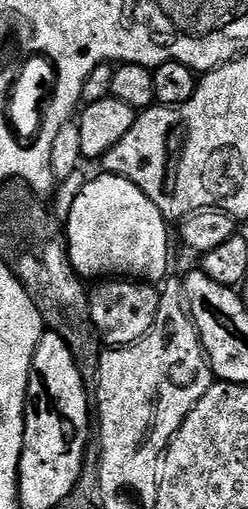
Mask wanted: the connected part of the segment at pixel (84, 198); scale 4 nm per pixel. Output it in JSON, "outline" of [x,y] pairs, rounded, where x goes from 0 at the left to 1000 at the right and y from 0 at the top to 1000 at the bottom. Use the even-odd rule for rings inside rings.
{"outline":[[[399,344],[375,356],[355,356],[323,371],[323,381],[290,395],[274,411],[274,466],[266,458],[266,495],[282,515],[282,527],[323,542],[327,548],[355,544],[403,544],[387,548],[544,548],[569,556],[645,556],[645,550],[677,536],[677,442],[661,420],[621,407],[621,399],[536,356],[512,356],[504,348],[460,348],[448,344]]]}

